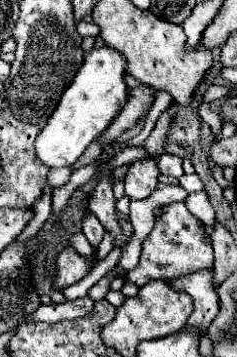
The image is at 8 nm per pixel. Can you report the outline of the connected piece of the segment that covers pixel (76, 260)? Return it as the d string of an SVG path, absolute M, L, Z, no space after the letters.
M65 249L59 257L57 257L57 277L55 277L55 285L65 289L73 283L77 283L79 279L83 279L89 271L91 271L93 263L83 259L81 255L77 255L75 249Z

